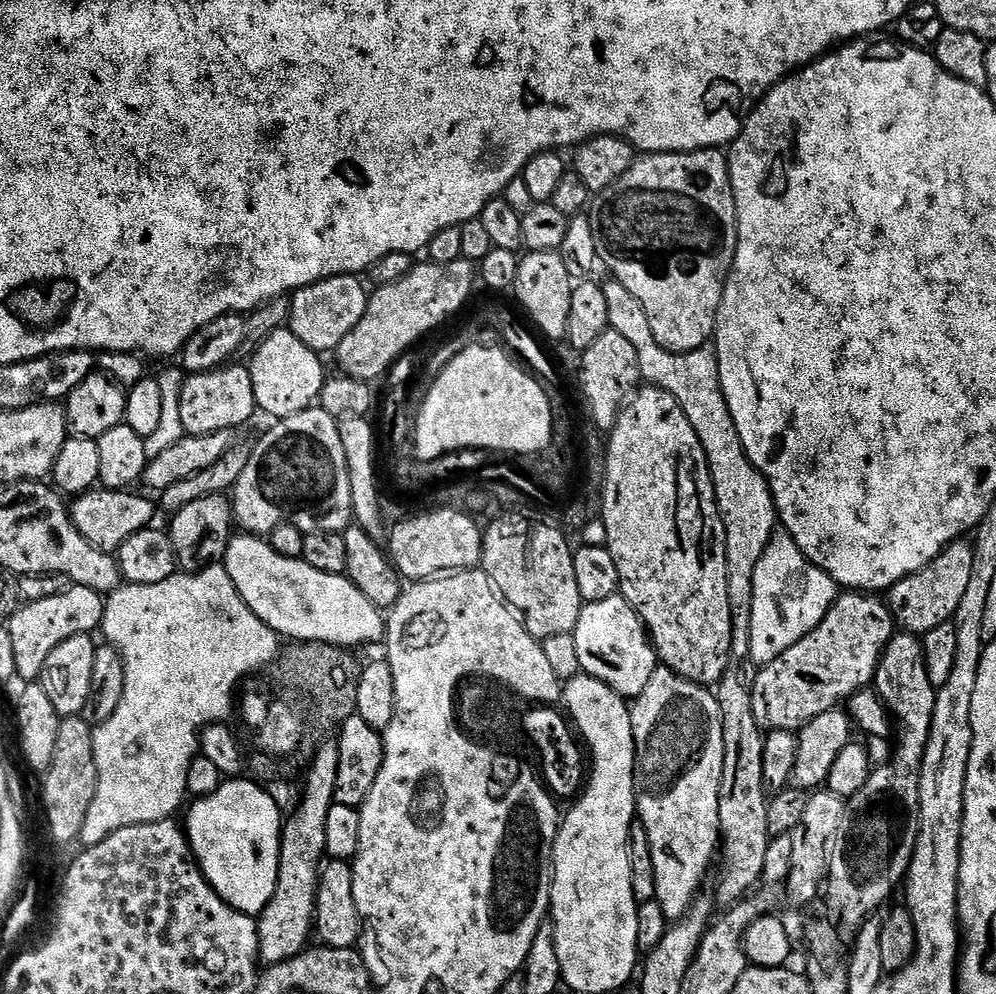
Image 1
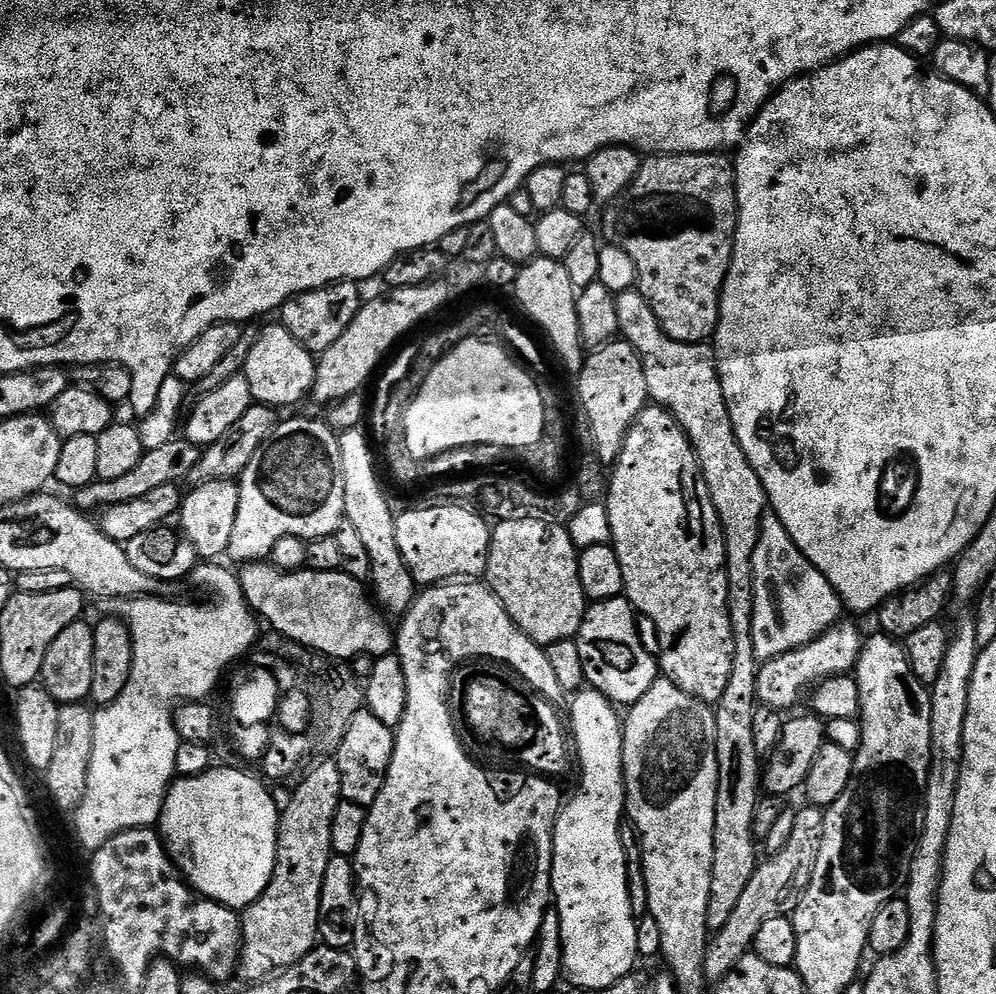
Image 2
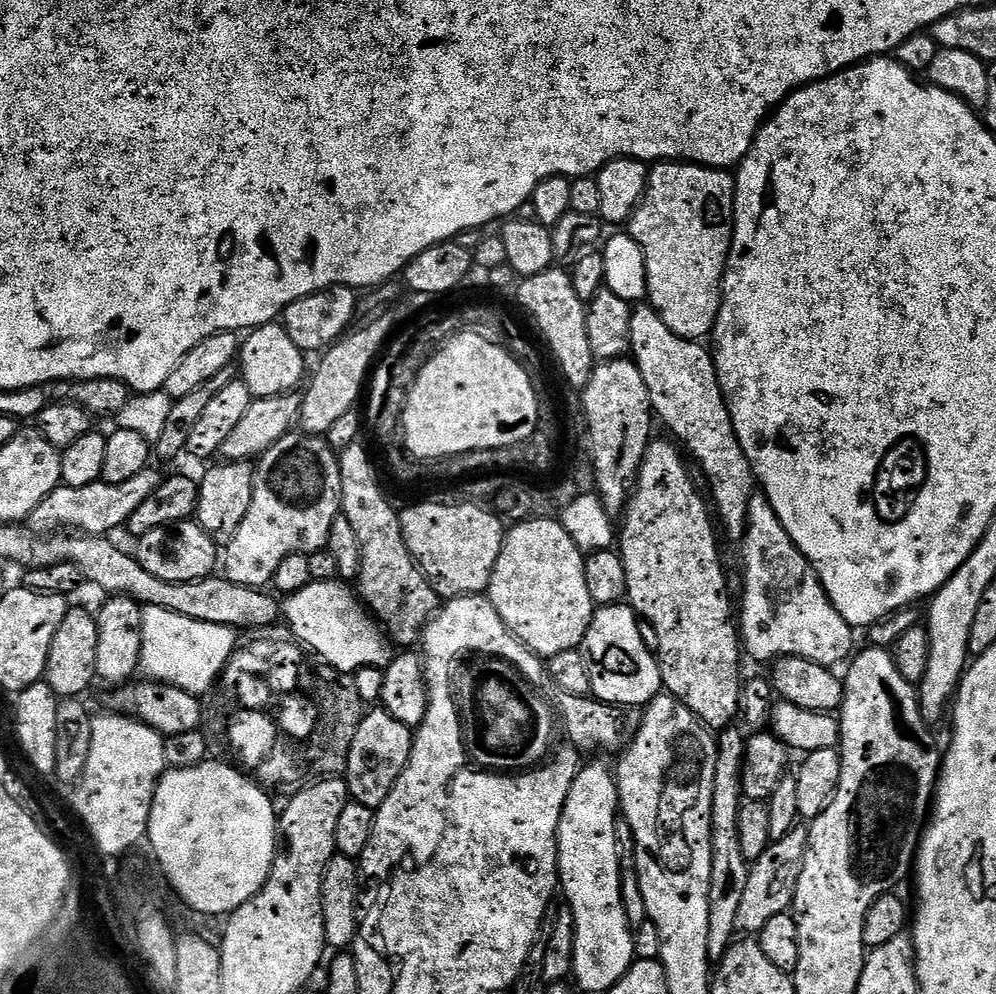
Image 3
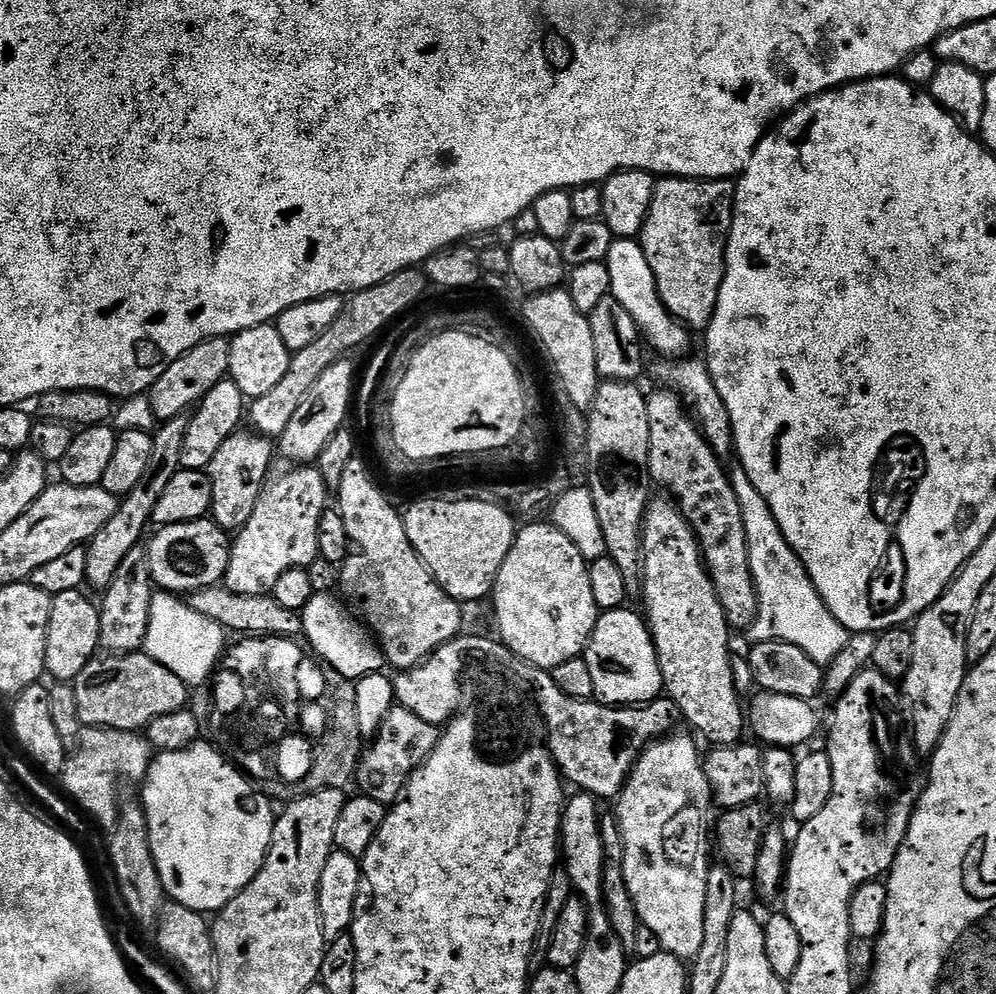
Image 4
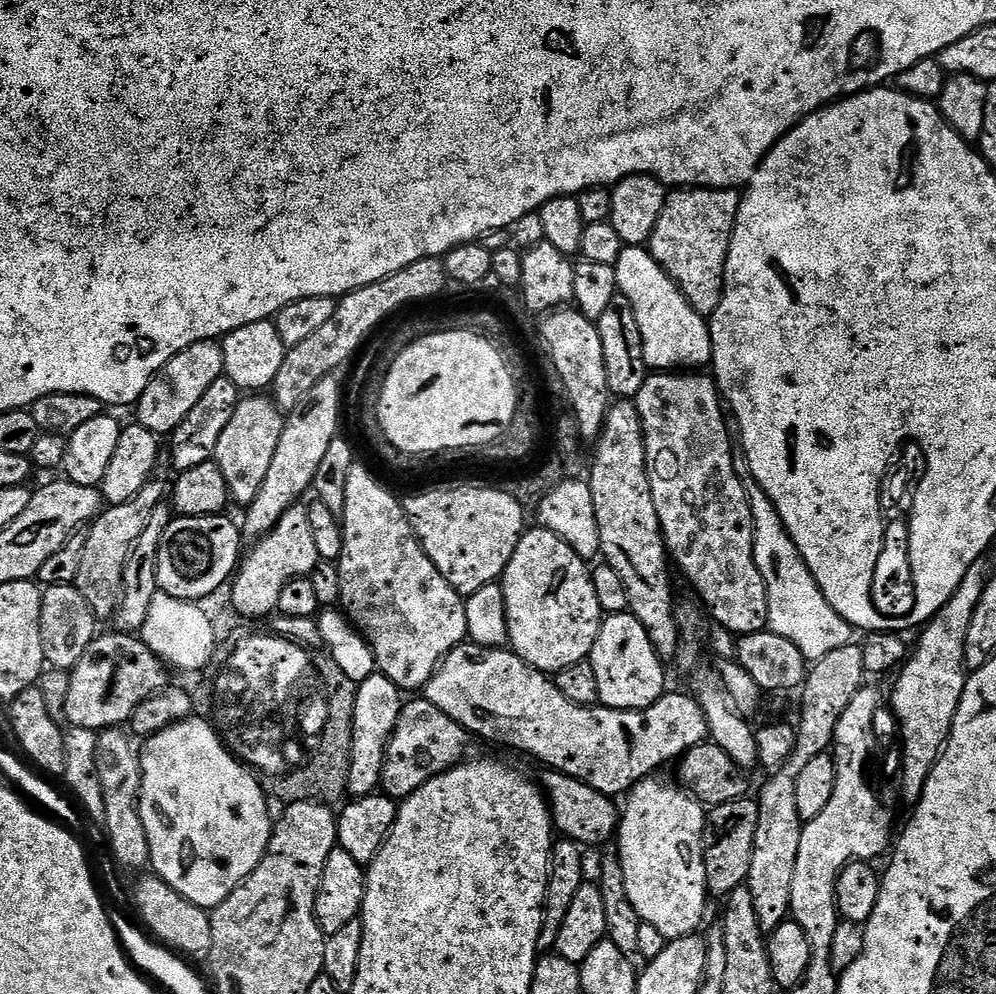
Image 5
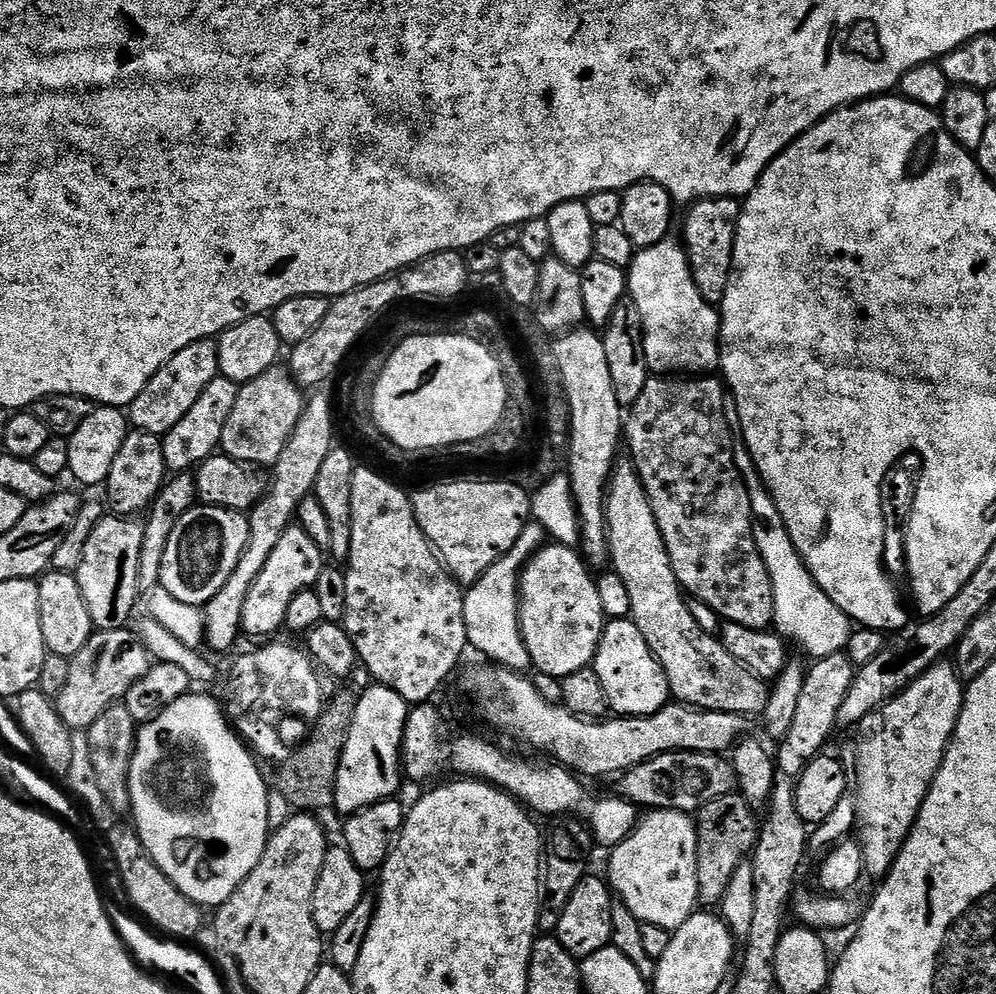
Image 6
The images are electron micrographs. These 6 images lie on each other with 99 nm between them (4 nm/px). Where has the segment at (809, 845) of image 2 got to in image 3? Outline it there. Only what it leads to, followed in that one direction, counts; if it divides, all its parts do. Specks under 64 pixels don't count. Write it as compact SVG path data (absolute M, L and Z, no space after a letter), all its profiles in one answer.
M797 826L788 831L786 838L772 841L762 854L762 858L751 861L746 878L746 891L742 903L738 905L737 933L759 934L762 926L770 922L770 918L775 918L777 914L791 909L796 897L800 867L804 861L807 845L808 828Z

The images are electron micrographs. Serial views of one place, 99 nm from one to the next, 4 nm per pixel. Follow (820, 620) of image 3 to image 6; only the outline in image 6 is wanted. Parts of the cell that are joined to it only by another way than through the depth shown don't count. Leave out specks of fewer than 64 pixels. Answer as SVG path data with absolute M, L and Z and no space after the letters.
M742 442L733 443L732 453L738 466L738 474L750 494L750 510L752 511L752 533L758 554L762 554L762 562L770 574L772 593L774 594L774 614L772 624L775 631L785 641L797 644L812 660L821 660L830 654L844 652L848 647L848 639L852 637L854 622L840 609L830 602L830 598L814 582L802 558L796 553L794 542L778 514L778 506L774 506L772 496L760 481L758 470L754 466L748 448Z

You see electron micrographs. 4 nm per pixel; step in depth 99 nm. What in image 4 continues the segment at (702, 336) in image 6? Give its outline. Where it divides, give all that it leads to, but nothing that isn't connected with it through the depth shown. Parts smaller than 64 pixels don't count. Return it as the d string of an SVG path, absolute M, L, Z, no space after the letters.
M613 250L608 255L608 269L610 270L610 278L612 279L611 296L618 302L622 302L622 306L626 306L626 310L630 310L630 318L634 318L634 322L640 328L640 335L646 341L647 347L652 348L656 352L661 352L664 358L680 358L685 355L684 352L688 348L689 329L668 312L664 305L664 300L658 294L658 286L654 282L654 270L650 270L646 266L640 268L624 268L624 256L620 250Z

